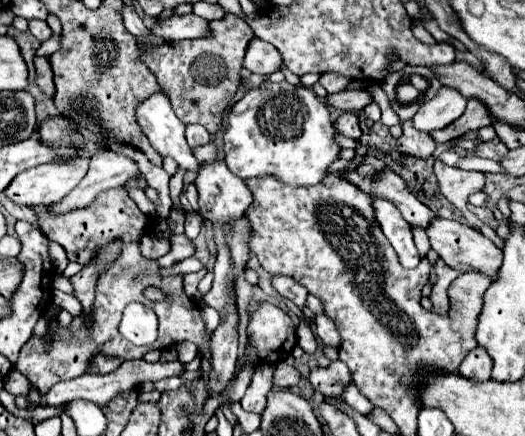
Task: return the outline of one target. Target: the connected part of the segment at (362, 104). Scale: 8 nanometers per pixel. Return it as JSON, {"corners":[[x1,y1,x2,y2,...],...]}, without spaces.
{"corners":[[363,89,343,91,337,95,327,95,327,105,341,109,341,111,361,111,373,101,373,95]]}

